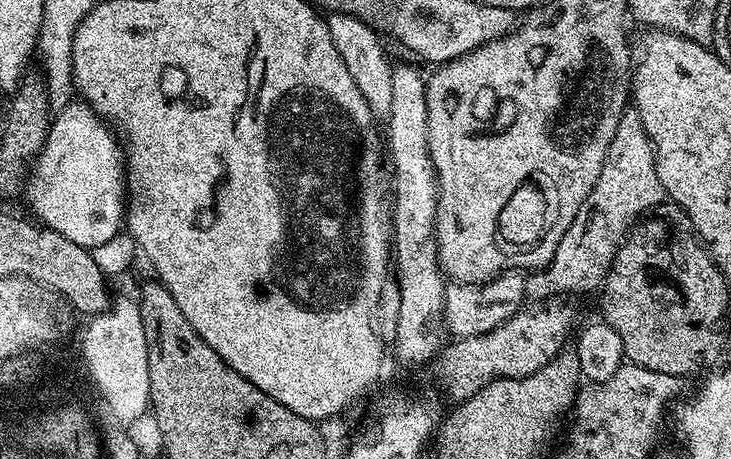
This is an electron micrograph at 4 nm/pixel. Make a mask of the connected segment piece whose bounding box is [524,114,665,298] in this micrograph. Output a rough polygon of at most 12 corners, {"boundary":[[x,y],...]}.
{"boundary":[[621,116],[602,174],[532,298],[599,289],[616,249],[664,199],[652,143]]}

